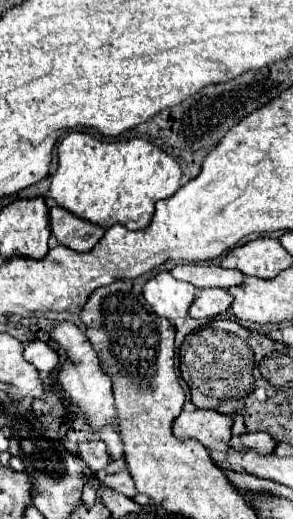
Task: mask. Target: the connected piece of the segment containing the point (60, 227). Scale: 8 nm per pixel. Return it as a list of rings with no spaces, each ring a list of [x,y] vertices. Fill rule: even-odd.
[[[53,206],[49,210],[49,218],[51,218],[51,232],[55,234],[59,244],[69,246],[75,252],[91,250],[105,234],[103,226],[83,220],[61,206]]]

